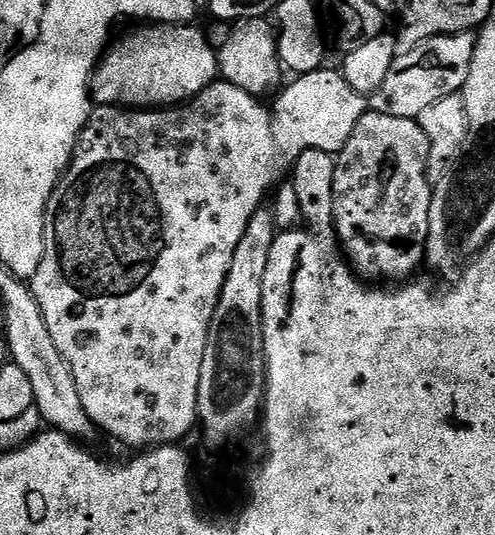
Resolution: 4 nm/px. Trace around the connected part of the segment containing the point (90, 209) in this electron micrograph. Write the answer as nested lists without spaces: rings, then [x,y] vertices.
[[[462,31],[459,35],[438,35],[432,39],[425,40],[424,43],[418,43],[415,47],[406,48],[402,53],[396,54],[393,65],[389,65],[389,73],[385,76],[385,81],[381,85],[381,89],[376,91],[374,95],[368,96],[359,95],[344,81],[342,74],[338,70],[327,71],[328,69],[320,69],[309,73],[308,75],[301,75],[292,78],[291,84],[287,88],[284,86],[278,92],[279,100],[275,103],[275,108],[270,111],[267,107],[262,107],[260,100],[256,96],[250,95],[245,89],[237,89],[237,85],[228,83],[226,81],[216,81],[210,83],[200,95],[195,96],[194,99],[188,99],[185,103],[180,103],[174,107],[166,109],[128,109],[125,107],[101,107],[96,106],[91,112],[90,119],[87,120],[87,126],[84,127],[83,132],[79,135],[79,139],[75,143],[75,151],[71,155],[71,161],[67,165],[59,184],[53,189],[53,193],[47,202],[45,209],[45,229],[43,230],[43,256],[41,257],[41,265],[37,265],[37,273],[29,281],[31,292],[35,294],[37,305],[41,305],[41,313],[45,317],[45,325],[49,325],[49,334],[53,337],[54,344],[57,349],[61,349],[61,357],[65,357],[65,361],[69,365],[69,369],[73,369],[73,381],[77,381],[77,393],[81,393],[81,405],[85,405],[85,413],[89,413],[89,417],[95,422],[96,428],[100,432],[103,431],[107,435],[112,435],[115,439],[120,439],[123,443],[128,443],[131,447],[139,447],[135,449],[150,449],[153,447],[161,447],[164,445],[175,445],[183,439],[191,431],[191,426],[196,426],[199,418],[199,410],[197,409],[197,393],[201,385],[201,365],[205,361],[205,349],[207,348],[207,338],[209,337],[209,325],[213,321],[213,313],[217,309],[217,301],[221,297],[221,289],[225,285],[225,277],[229,273],[229,269],[233,265],[233,253],[237,250],[237,245],[241,241],[241,237],[245,237],[245,225],[249,225],[249,221],[253,217],[253,213],[257,213],[257,209],[264,206],[265,200],[263,199],[272,194],[276,190],[277,184],[288,174],[289,168],[298,159],[302,151],[325,151],[328,153],[338,153],[342,151],[343,146],[349,141],[349,137],[353,133],[353,129],[357,125],[357,121],[362,115],[368,114],[369,107],[367,103],[372,103],[374,110],[380,115],[392,115],[393,117],[401,117],[402,119],[418,120],[421,109],[425,109],[428,105],[433,105],[433,101],[441,101],[441,97],[449,97],[450,95],[460,94],[465,85],[465,77],[469,77],[469,61],[471,54],[475,48],[475,39],[472,32]]]

